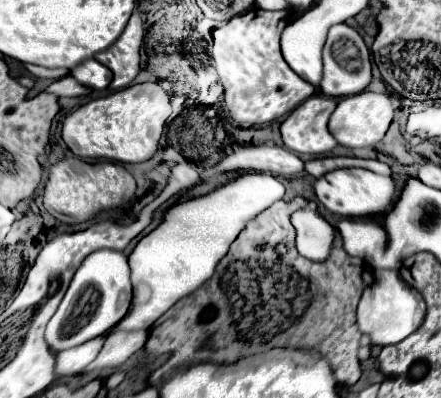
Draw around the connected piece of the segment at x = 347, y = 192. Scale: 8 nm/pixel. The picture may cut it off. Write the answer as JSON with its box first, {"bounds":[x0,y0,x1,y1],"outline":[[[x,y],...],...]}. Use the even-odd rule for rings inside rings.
{"bounds":[315,169,395,217],"outline":[[[337,169],[315,181],[315,195],[331,213],[343,217],[369,217],[389,211],[395,197],[395,185],[391,177],[367,169]]]}

